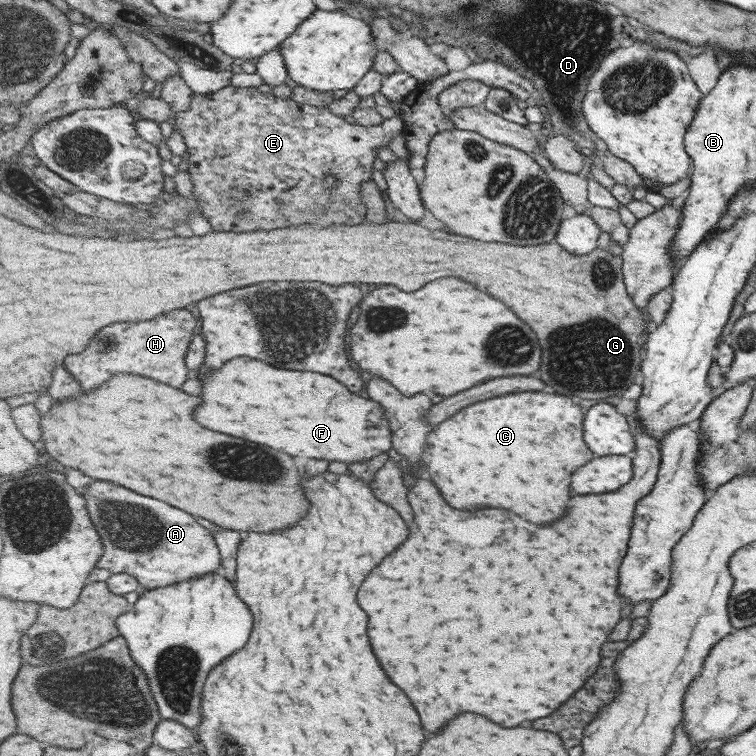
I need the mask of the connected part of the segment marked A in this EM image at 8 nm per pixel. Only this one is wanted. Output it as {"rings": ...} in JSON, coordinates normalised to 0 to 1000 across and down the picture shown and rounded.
{"rings":[[[134,635],[120,638],[120,643],[104,648],[104,653],[112,656],[118,680],[139,720],[130,751],[139,751],[147,759],[176,762],[187,772],[187,786],[294,754],[291,725],[282,704],[245,675]]]}

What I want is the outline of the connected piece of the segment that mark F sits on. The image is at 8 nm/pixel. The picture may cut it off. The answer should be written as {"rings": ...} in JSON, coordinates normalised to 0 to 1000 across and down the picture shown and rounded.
{"rings":[[[317,472],[300,479],[295,489],[284,489],[271,500],[269,529],[269,542],[263,542],[263,558],[269,558],[269,563],[313,579],[327,579],[364,595],[374,595],[385,603],[470,614],[478,611],[478,606],[485,611],[507,598],[515,598],[521,587],[509,540],[501,532],[478,526],[459,516],[459,511],[454,511],[448,503],[422,492],[372,489],[351,481],[351,478]]]}

